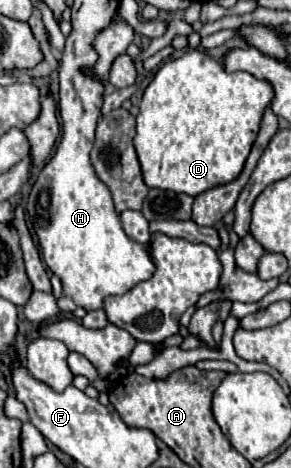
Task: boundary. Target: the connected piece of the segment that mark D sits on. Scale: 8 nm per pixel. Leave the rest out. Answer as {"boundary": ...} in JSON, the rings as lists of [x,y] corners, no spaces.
{"boundary":[[[188,50],[176,60],[166,62],[144,90],[140,112],[136,116],[138,134],[134,138],[144,182],[148,188],[182,192],[198,196],[210,188],[236,180],[244,168],[250,148],[256,140],[264,108],[272,102],[272,86],[248,72],[226,72],[220,60],[200,50]]]}

